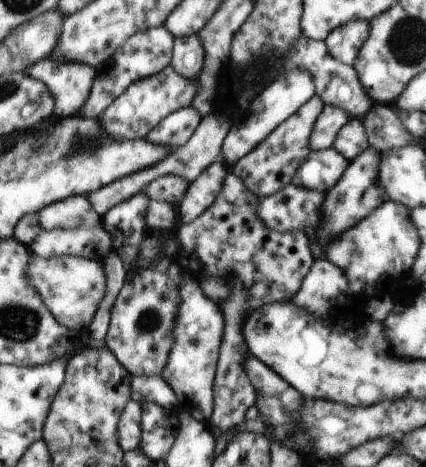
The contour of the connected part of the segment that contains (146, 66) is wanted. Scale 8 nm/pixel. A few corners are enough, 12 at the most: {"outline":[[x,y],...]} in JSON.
{"outline":[[165,25],[132,35],[97,67],[79,115],[98,119],[133,81],[169,66]]}

